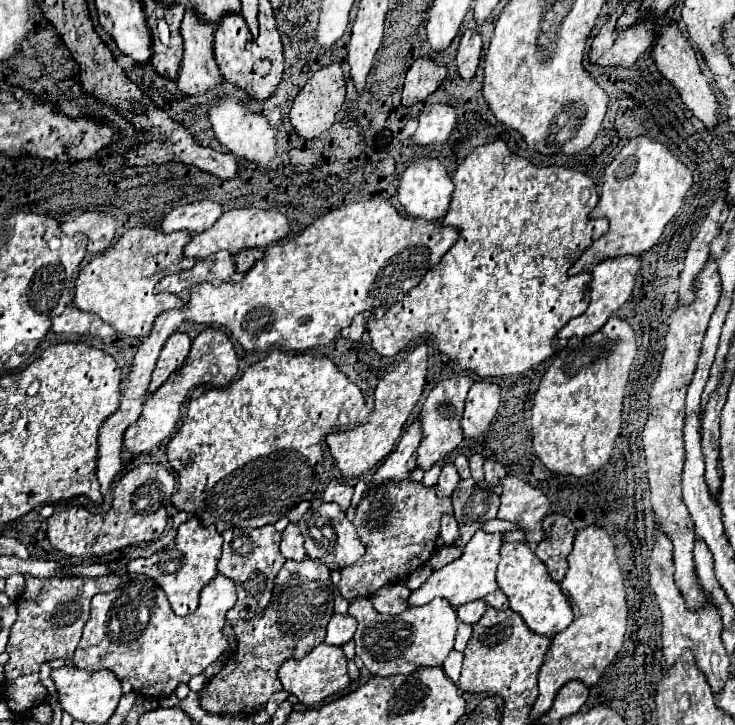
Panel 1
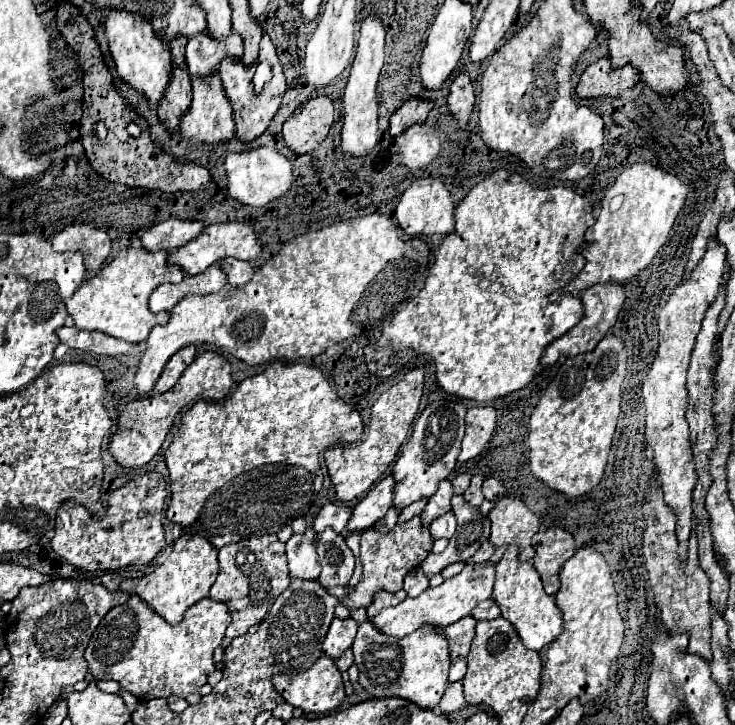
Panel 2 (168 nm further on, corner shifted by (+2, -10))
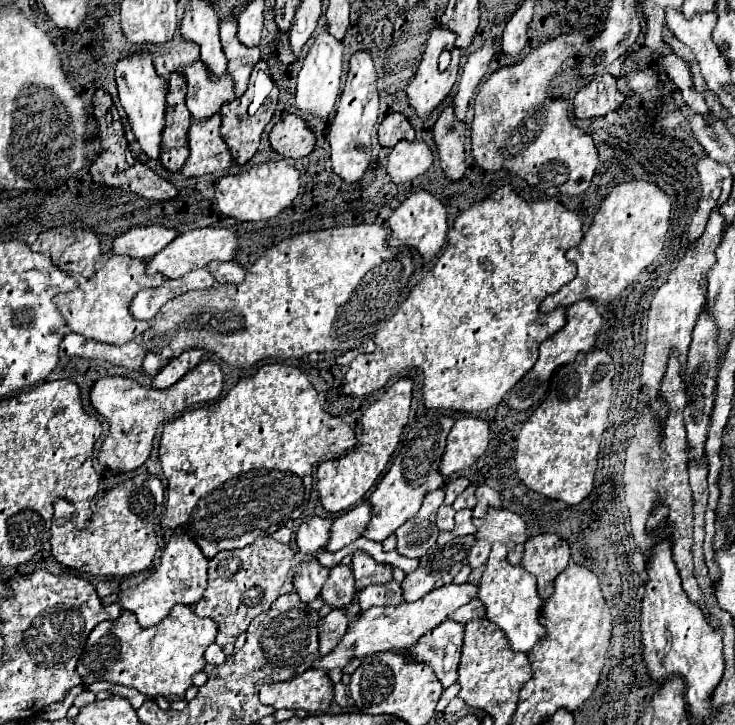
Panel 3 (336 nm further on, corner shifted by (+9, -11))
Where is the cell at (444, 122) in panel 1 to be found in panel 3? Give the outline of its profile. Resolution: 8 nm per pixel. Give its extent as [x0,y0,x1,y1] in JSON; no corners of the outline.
[388,140,432,184]

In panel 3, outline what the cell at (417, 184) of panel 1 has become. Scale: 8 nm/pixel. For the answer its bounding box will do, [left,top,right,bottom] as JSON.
[388,190,448,262]

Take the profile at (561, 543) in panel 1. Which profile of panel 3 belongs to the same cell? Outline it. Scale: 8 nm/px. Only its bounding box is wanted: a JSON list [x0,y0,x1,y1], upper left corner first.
[522,534,570,600]

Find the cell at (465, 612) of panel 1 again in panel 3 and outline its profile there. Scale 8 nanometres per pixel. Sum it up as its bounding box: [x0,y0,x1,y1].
[408,620,464,688]

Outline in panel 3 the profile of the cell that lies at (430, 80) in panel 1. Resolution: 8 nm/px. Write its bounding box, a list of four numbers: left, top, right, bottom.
[378,112,414,148]

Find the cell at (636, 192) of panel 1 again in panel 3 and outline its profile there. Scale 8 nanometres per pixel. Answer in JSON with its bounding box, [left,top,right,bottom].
[540,180,670,312]

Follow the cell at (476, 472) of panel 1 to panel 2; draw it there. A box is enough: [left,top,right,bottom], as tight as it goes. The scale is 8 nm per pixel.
[463,475,485,507]

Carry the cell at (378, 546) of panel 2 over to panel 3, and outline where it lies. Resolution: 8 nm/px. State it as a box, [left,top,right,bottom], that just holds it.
[352,550,392,592]

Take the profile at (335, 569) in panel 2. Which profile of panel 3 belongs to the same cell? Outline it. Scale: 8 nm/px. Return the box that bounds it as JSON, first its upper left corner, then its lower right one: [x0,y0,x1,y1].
[320,564,354,608]

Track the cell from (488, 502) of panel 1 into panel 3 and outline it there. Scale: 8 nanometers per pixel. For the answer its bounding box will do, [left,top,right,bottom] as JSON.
[402,534,474,602]

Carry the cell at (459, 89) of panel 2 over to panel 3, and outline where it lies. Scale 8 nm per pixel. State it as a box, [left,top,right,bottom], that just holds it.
[434,104,466,180]

